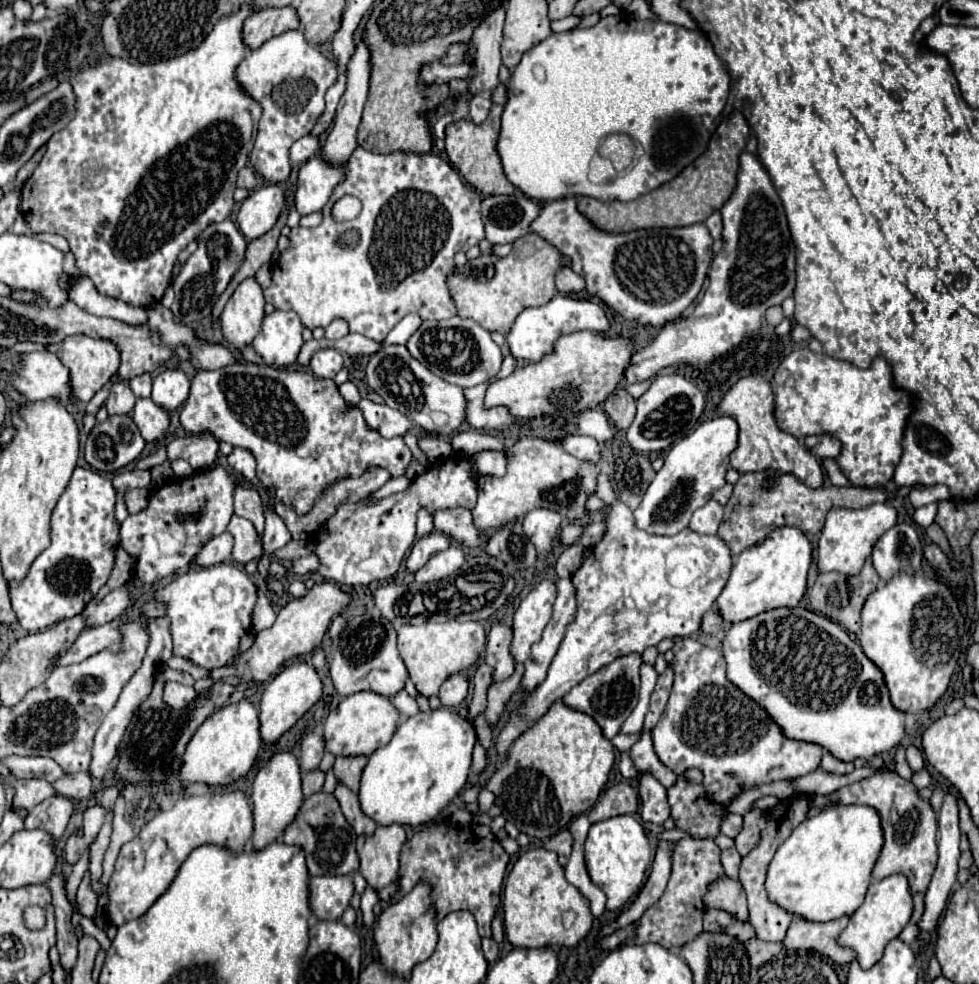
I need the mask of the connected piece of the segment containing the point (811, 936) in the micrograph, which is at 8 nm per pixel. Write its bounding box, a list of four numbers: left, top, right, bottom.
[784,916,856,964]

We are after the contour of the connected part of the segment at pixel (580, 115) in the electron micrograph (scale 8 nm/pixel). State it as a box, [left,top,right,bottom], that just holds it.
[496,12,730,202]

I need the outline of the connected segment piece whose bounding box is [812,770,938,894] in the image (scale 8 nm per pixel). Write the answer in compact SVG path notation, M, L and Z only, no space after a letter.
M876 770L872 776L836 790L830 796L812 796L812 806L826 808L830 800L838 800L838 804L866 804L880 812L882 828L884 828L884 848L874 866L872 876L882 880L890 874L906 874L910 880L912 894L926 892L930 878L936 870L938 848L936 848L936 812L930 802L918 794L918 788L890 770Z

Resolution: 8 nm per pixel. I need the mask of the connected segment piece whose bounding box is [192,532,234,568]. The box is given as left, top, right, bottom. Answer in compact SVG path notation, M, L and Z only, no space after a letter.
M228 532L212 538L210 542L206 542L206 546L202 546L202 550L198 550L192 566L206 568L206 566L214 566L214 564L228 560L230 552L232 552L232 544L234 544L234 540Z

